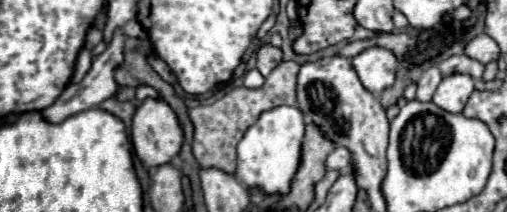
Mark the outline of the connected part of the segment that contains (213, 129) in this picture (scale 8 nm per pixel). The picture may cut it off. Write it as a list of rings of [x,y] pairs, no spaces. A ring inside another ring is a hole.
[[[282,61],[268,77],[266,83],[258,89],[236,87],[230,89],[224,97],[214,101],[212,105],[200,105],[188,109],[188,117],[194,123],[194,157],[200,167],[216,167],[224,173],[236,175],[236,145],[244,137],[246,129],[258,121],[260,113],[274,109],[278,105],[296,105],[296,77],[300,65],[296,61]]]

